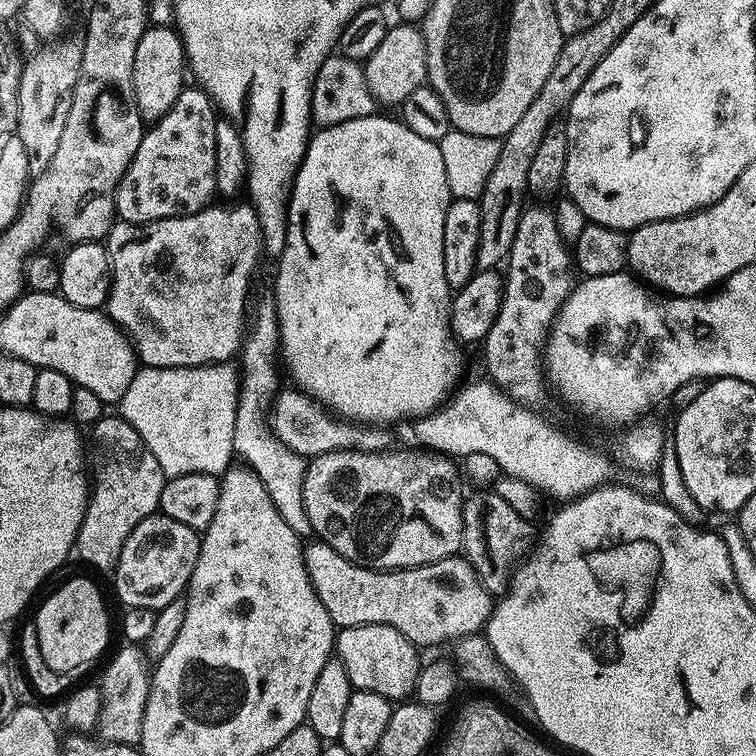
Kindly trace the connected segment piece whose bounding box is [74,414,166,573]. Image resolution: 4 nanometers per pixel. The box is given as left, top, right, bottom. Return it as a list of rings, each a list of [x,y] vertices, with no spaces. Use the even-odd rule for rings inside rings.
[[[105,414],[98,423],[91,425],[92,432],[92,468],[90,467],[90,495],[86,514],[82,518],[82,526],[76,535],[75,555],[81,556],[92,568],[100,572],[111,573],[115,569],[118,558],[122,554],[122,546],[126,546],[126,538],[134,534],[134,526],[146,518],[157,515],[162,498],[162,486],[165,474],[162,466],[158,466],[158,458],[150,454],[146,442],[119,414]]]

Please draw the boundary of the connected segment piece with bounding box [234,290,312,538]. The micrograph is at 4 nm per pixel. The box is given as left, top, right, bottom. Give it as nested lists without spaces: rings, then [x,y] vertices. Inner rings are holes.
[[[268,290],[260,296],[260,301],[255,301],[254,304],[254,316],[256,312],[256,321],[251,321],[250,327],[246,332],[246,339],[242,345],[242,351],[238,356],[238,368],[240,371],[240,405],[236,411],[236,421],[234,422],[234,453],[237,457],[240,456],[245,465],[251,469],[252,473],[257,476],[258,479],[262,482],[262,486],[266,486],[266,494],[270,494],[270,502],[274,502],[274,506],[278,506],[278,514],[282,514],[282,518],[286,518],[286,526],[290,526],[290,530],[294,530],[297,536],[304,538],[312,532],[312,527],[310,526],[310,518],[306,514],[306,506],[302,502],[302,486],[304,485],[304,475],[308,469],[308,460],[305,457],[298,455],[294,450],[290,450],[282,443],[276,436],[272,435],[269,425],[266,423],[266,409],[269,407],[269,404],[274,400],[277,394],[281,391],[282,385],[280,385],[280,376],[276,373],[276,356],[278,360],[278,353],[281,351],[282,345],[280,343],[280,319],[278,318],[278,310],[276,309],[276,293],[275,291]]]

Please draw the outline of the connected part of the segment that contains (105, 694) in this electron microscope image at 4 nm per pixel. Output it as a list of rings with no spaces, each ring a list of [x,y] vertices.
[[[123,646],[108,664],[102,683],[102,709],[98,725],[99,735],[110,744],[139,745],[142,724],[152,690],[152,675],[145,649],[140,646]]]

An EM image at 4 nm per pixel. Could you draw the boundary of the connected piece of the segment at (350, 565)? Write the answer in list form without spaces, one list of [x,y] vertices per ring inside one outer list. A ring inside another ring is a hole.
[[[315,543],[304,544],[306,570],[322,606],[326,606],[326,614],[330,614],[333,625],[337,629],[367,624],[394,626],[394,630],[398,630],[407,640],[417,646],[423,646],[423,644],[440,644],[443,640],[455,642],[461,636],[479,633],[492,616],[494,596],[492,600],[491,594],[484,589],[479,574],[463,560],[463,555],[457,554],[434,564],[417,568],[377,570],[363,568],[360,564],[342,558],[342,554],[338,554],[338,550],[334,550],[328,544]]]

